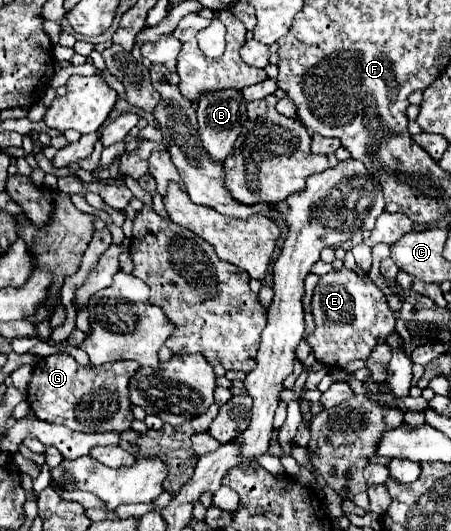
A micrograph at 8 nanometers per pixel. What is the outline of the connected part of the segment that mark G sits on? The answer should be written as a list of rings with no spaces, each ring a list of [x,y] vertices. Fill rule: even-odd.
[[[58,352],[36,362],[26,392],[28,404],[42,422],[64,424],[78,432],[122,432],[134,420],[132,404],[128,400],[128,380],[138,368],[138,362],[80,366],[70,354]]]

